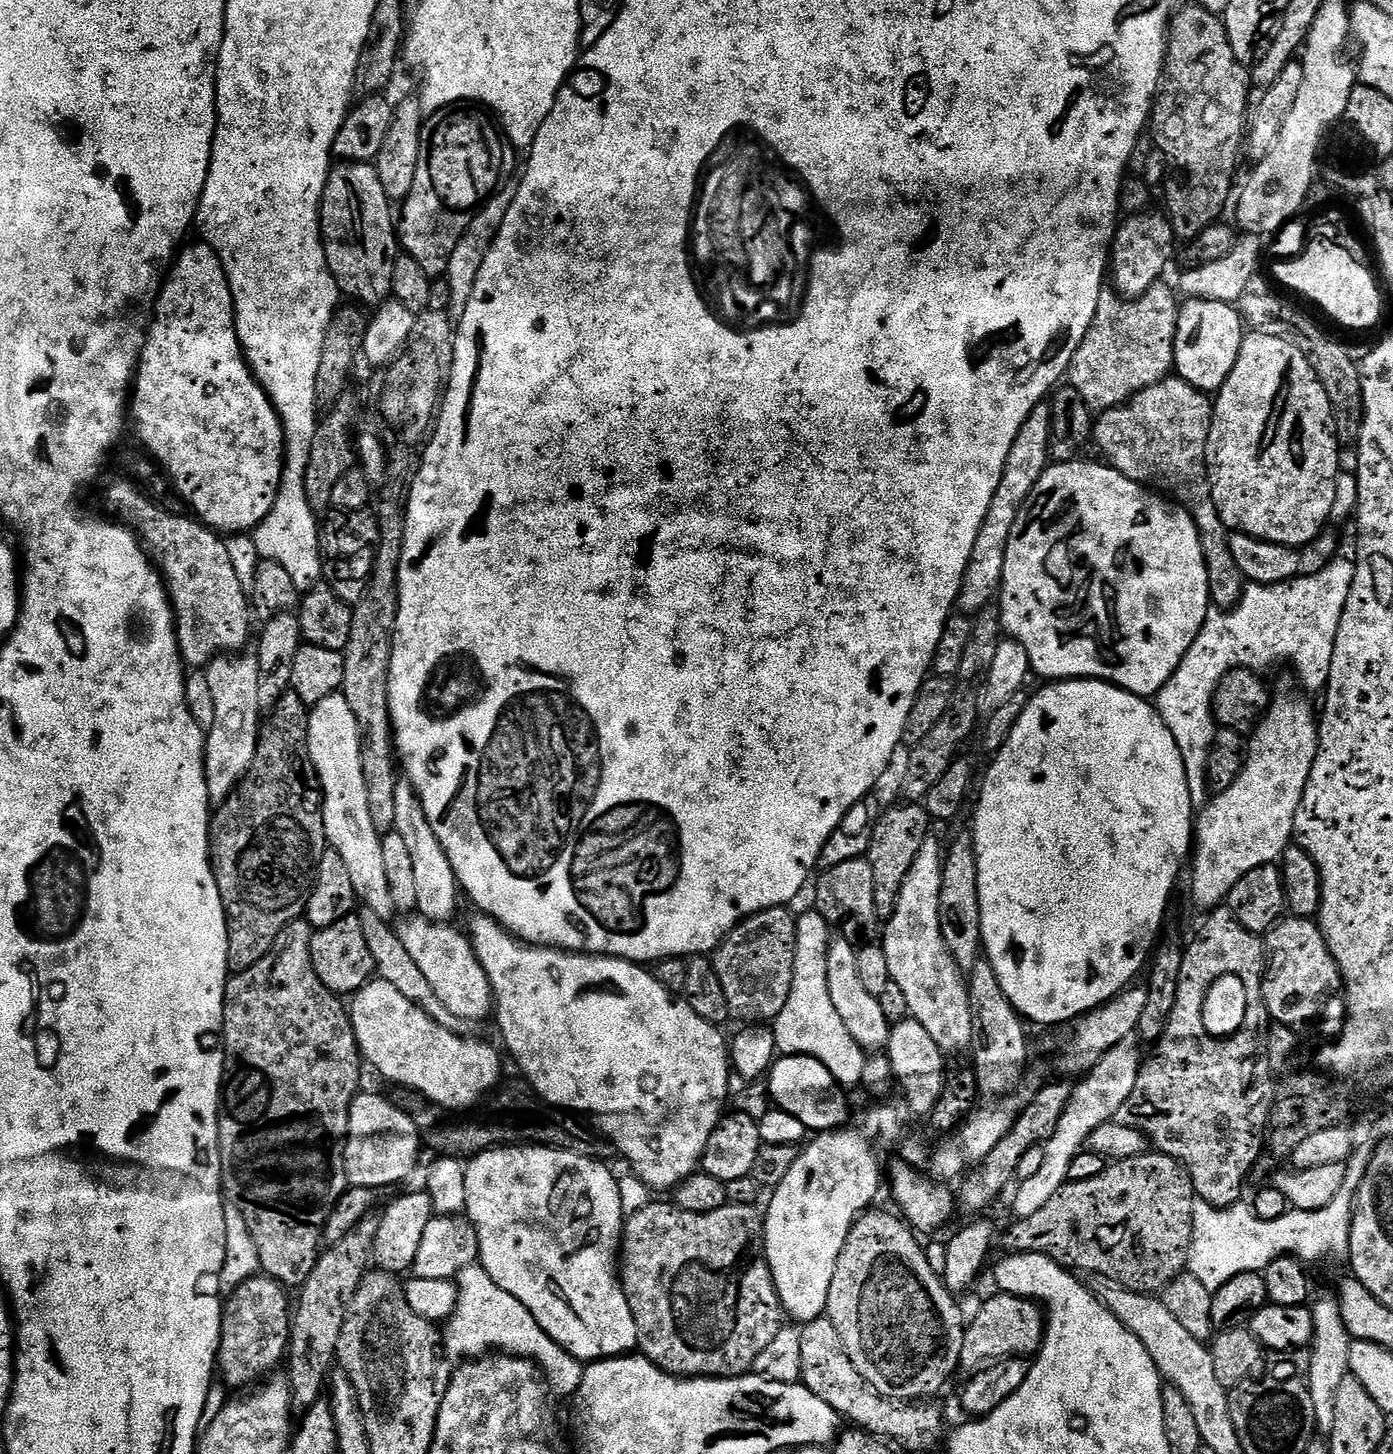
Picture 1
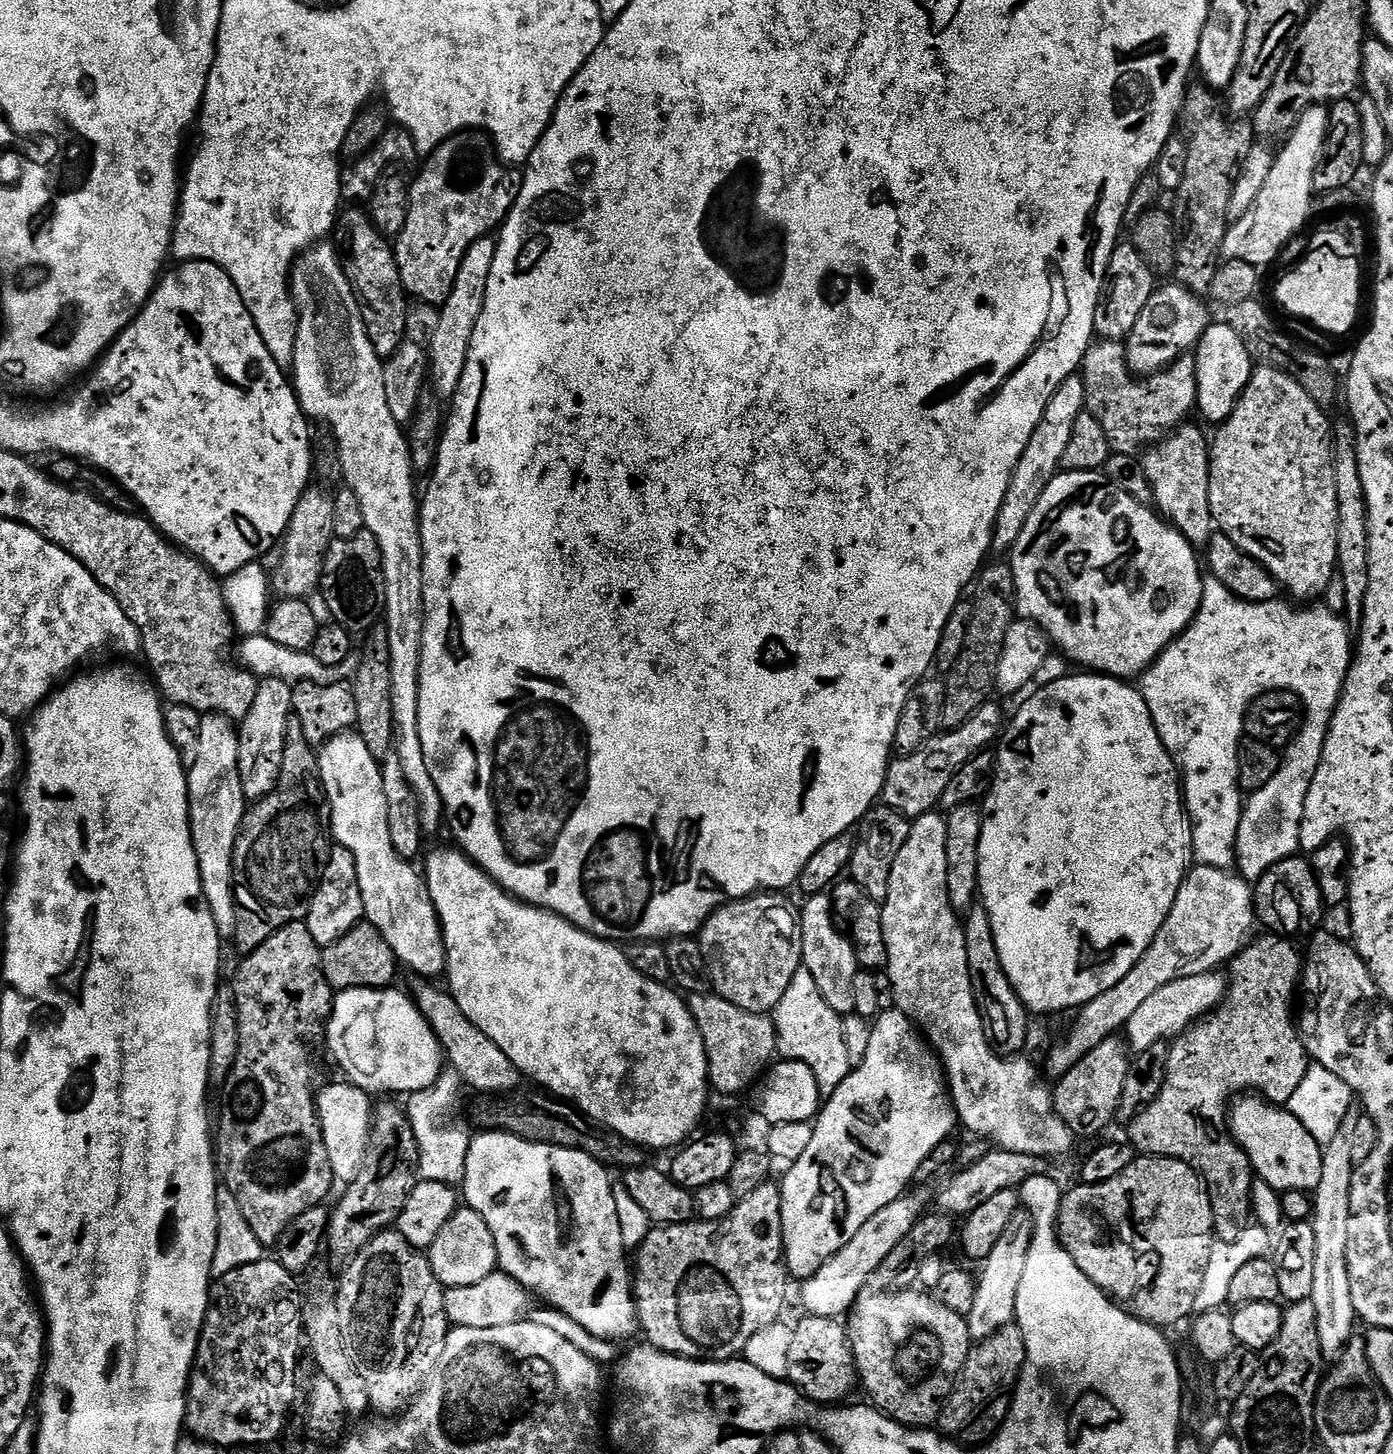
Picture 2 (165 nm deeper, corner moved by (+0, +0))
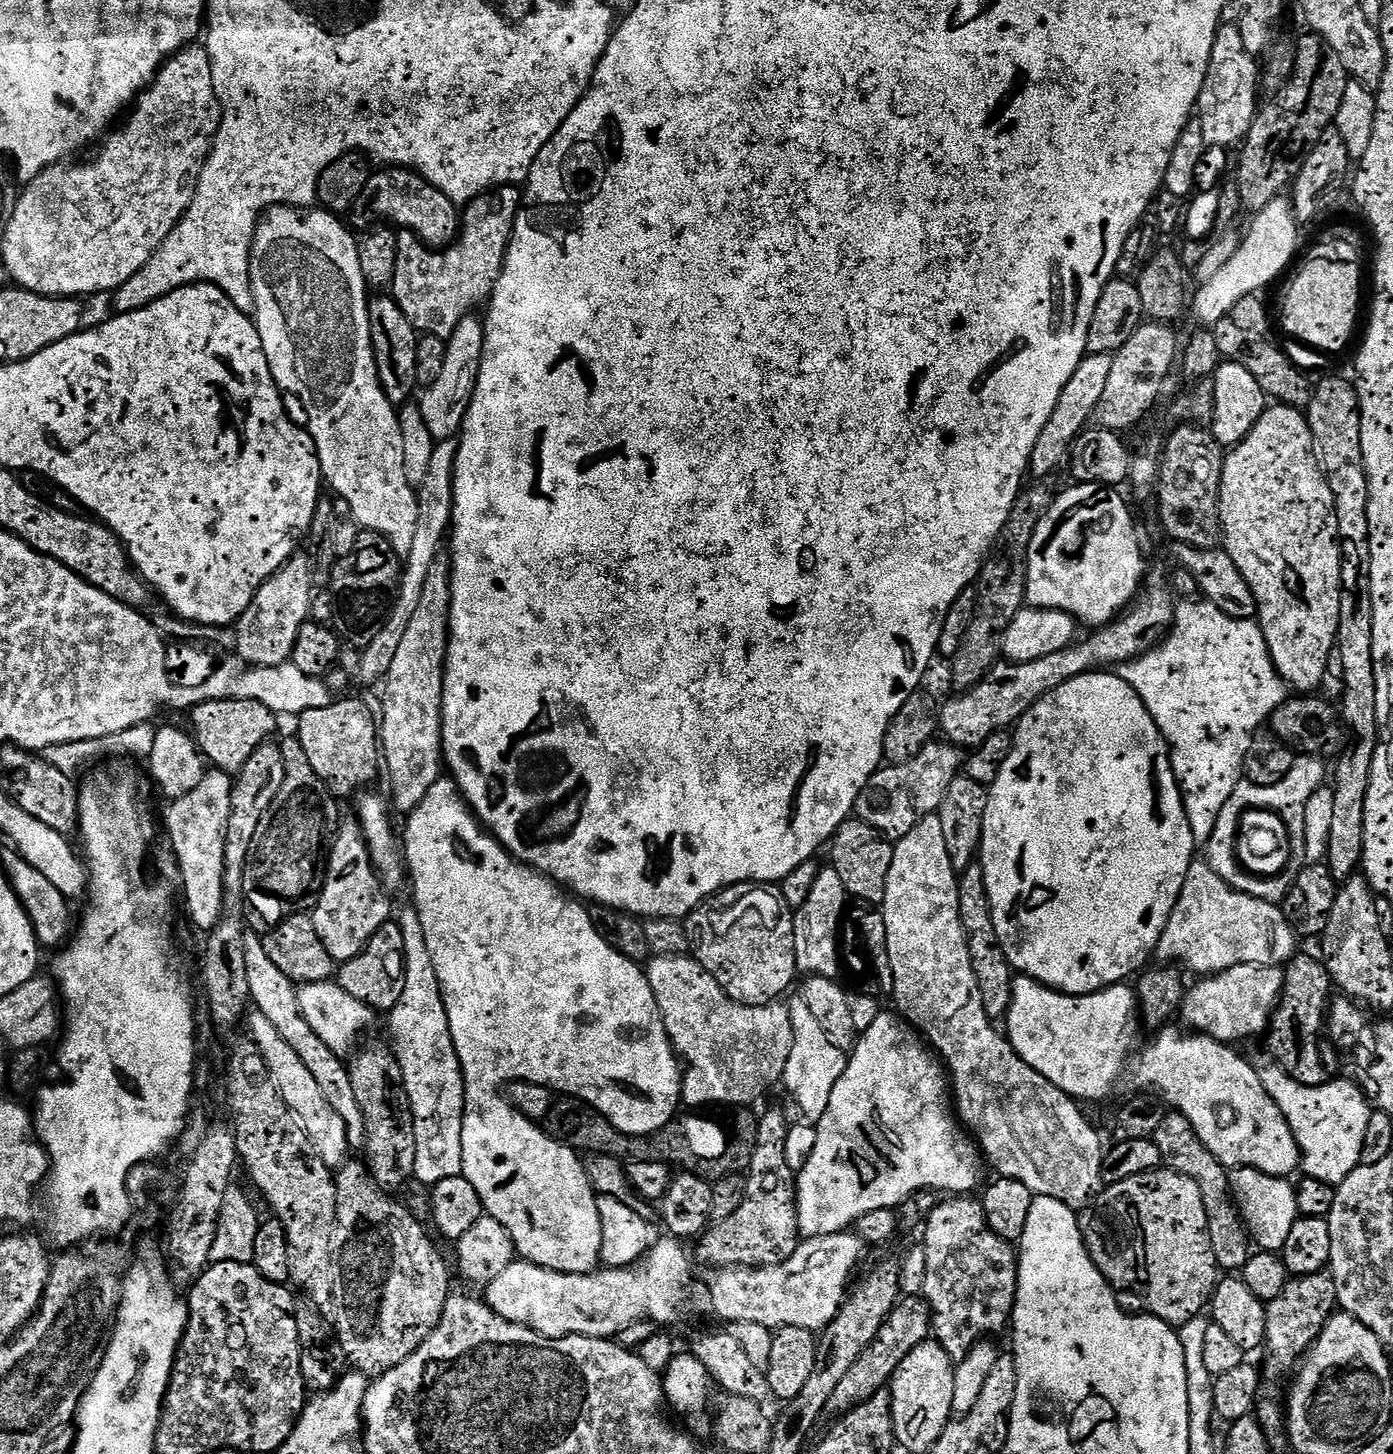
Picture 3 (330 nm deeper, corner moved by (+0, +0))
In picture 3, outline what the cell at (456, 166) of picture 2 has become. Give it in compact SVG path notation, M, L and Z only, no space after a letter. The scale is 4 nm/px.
M503 184L501 188L490 188L487 192L483 192L482 195L474 197L469 204L463 205L462 215L460 218L460 235L457 236L456 239L448 245L448 247L439 250L429 248L428 245L424 244L420 239L418 239L418 237L416 237L415 232L404 230L399 233L398 266L396 267L396 273L394 274L394 278L392 279L392 283L390 285L390 295L392 299L395 300L396 305L402 310L402 314L406 314L406 318L410 318L410 322L416 327L417 333L425 336L450 337L454 334L455 327L462 321L462 318L469 316L473 310L476 310L474 308L478 307L480 303L481 307L481 305L483 305L485 301L491 297L494 286L498 282L498 278L504 269L504 259L508 253L508 243L512 241L512 231L514 230L516 215L520 209L521 199L521 189L511 184Z

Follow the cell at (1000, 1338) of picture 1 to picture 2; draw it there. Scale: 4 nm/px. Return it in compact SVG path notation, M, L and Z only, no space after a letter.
M1015 1323L1008 1324L992 1337L977 1343L968 1354L968 1360L956 1380L956 1387L944 1400L938 1417L939 1431L944 1434L961 1434L966 1430L991 1400L1007 1393L1015 1385L1025 1362L1026 1346Z

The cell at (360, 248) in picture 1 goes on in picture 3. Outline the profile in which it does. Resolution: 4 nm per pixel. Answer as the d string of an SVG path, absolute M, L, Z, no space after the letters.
M376 294L369 299L368 317L380 385L391 404L403 406L413 399L412 391L417 391L418 388L416 383L416 363L418 362L416 327L410 322L410 318L406 318L406 314L402 314L400 307L388 294Z

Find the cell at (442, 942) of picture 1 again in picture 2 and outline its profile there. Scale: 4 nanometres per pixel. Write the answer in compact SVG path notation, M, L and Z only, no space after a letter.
M352 730L339 732L332 736L319 749L320 781L324 784L324 793L328 795L328 805L332 807L332 834L339 847L350 850L354 854L354 862L358 870L358 886L362 890L362 902L367 923L373 924L390 942L390 950L394 950L397 961L408 968L413 968L420 976L445 975L444 963L448 955L444 949L444 932L440 928L440 919L436 913L434 902L428 893L427 883L409 862L398 854L390 836L390 814L386 808L386 790L384 789L384 773L381 761L370 754L370 746L362 742L362 738Z

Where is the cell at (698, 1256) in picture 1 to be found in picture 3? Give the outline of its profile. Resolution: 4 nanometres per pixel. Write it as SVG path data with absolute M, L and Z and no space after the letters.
M768 1112L761 1115L759 1121L756 1149L747 1177L746 1199L734 1214L730 1214L730 1218L715 1221L698 1240L701 1258L713 1264L711 1267L716 1270L768 1268L772 1264L781 1264L802 1242L796 1213L797 1173L786 1166L786 1134L790 1120L780 1112Z

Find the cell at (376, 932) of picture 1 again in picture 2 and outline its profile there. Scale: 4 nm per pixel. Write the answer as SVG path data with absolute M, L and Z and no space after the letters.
M443 987L440 988L420 988L414 992L414 999L416 1007L428 1019L428 1025L440 1039L440 1046L444 1049L451 1067L459 1073L461 1080L469 1089L473 1088L474 1091L480 1092L476 1094L511 1094L517 1091L522 1083L520 1071L513 1066L510 1058L506 1058L506 1054L502 1054L502 1050L498 1050L498 1046L494 1046L490 1038L486 1038L486 1034L482 1034L482 1030L478 1030L478 1026L474 1026L474 1022L470 1022L470 1018L466 1018L466 1014L462 1014L458 1002L454 1002L452 993Z

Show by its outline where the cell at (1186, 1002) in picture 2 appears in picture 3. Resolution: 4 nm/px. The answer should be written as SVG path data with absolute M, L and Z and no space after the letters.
M1239 964L1225 972L1205 975L1184 993L1178 1011L1193 1033L1208 1036L1211 1040L1236 1042L1246 1036L1263 1033L1276 1006L1280 991L1284 989L1284 968L1270 964Z

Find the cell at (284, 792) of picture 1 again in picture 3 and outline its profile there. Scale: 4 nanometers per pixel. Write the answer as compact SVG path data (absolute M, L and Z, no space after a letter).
M299 735L281 739L279 745L284 759L282 790L278 790L278 798L270 802L270 810L258 822L258 834L250 842L244 875L245 901L267 926L281 924L286 918L315 908L326 871L324 827L328 824L330 789L314 774L314 766L310 766L310 758L302 750Z

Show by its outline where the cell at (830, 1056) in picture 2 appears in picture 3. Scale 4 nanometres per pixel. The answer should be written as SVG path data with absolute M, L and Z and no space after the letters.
M803 998L787 1001L786 1007L792 1023L792 1049L786 1062L782 1088L792 1095L805 1121L819 1122L822 1114L826 1114L826 1106L830 1106L830 1094L834 1086L838 1086L838 1078L842 1078L846 1070L848 1056L827 1040L822 1025Z

